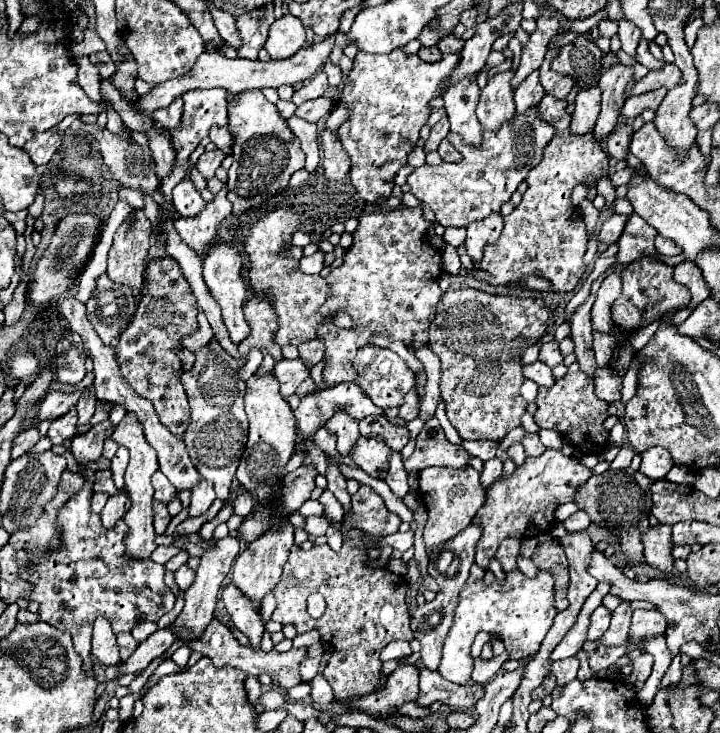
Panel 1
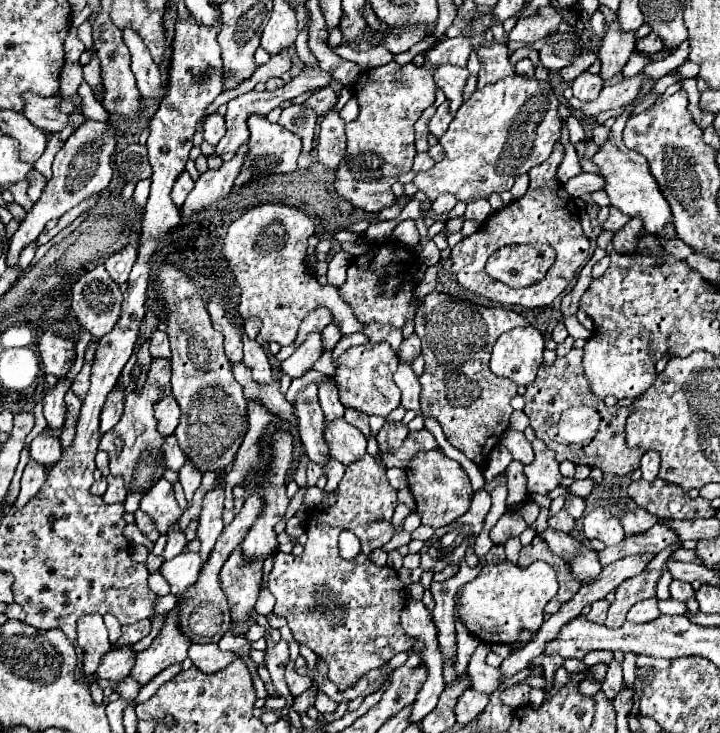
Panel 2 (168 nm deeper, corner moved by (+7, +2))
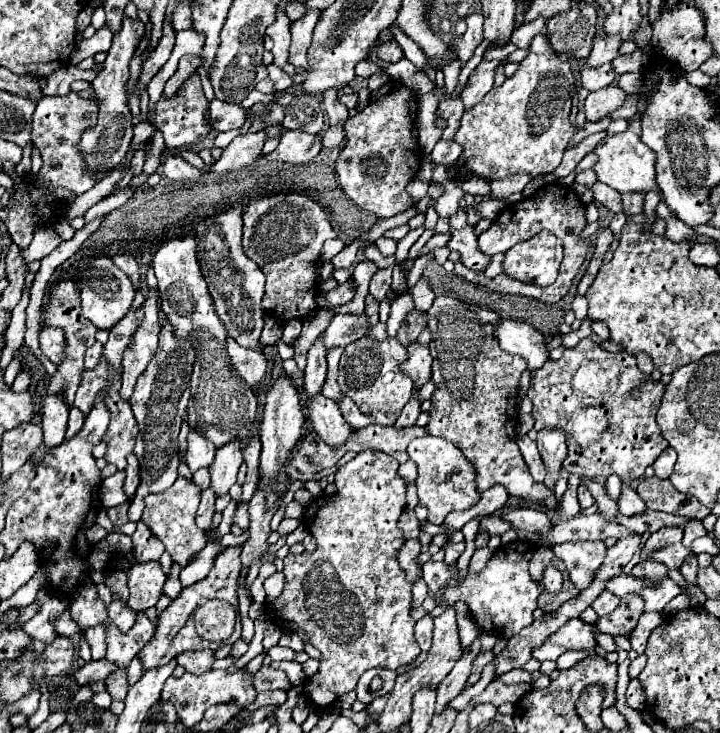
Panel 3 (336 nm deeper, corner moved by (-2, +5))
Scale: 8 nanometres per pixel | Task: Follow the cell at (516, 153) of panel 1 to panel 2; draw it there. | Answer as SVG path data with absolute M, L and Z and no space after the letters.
M520 74L504 78L496 84L484 86L476 90L458 110L456 118L450 122L448 130L440 136L440 146L444 148L446 156L442 162L434 164L426 172L418 172L414 176L414 184L420 192L426 194L430 202L434 202L440 194L452 194L458 202L472 202L478 198L488 198L494 192L510 190L514 180L526 174L538 162L544 162L556 140L560 138L560 122L562 118L556 112L558 98L554 96L550 84L538 84L534 78L524 78Z

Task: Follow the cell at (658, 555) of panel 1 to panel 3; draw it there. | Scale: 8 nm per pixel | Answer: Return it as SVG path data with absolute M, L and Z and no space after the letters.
M629 485L621 487L621 495L617 499L617 507L623 515L637 515L639 511L645 511L645 501L637 495L637 491Z

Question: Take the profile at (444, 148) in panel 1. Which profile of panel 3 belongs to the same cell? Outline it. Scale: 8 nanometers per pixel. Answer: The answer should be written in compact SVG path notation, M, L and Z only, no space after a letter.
M441 139L441 141L435 145L435 149L433 149L433 153L431 153L431 159L433 159L435 163L441 163L441 165L453 165L453 163L459 159L461 153L463 153L463 147L461 147L459 143Z

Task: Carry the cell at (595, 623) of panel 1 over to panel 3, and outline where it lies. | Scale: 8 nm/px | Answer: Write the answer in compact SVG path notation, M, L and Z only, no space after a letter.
M603 591L593 603L591 603L591 607L595 609L595 613L599 615L599 617L603 617L603 615L609 615L611 611L615 611L615 607L619 605L619 597L615 597L613 593L609 593L609 591Z

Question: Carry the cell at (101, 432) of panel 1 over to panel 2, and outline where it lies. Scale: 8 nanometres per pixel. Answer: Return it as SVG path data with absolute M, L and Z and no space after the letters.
M118 388L118 390L112 390L108 394L106 404L102 408L102 414L100 414L100 436L106 434L120 420L122 406L124 406L124 394L122 392L124 392L124 388Z

